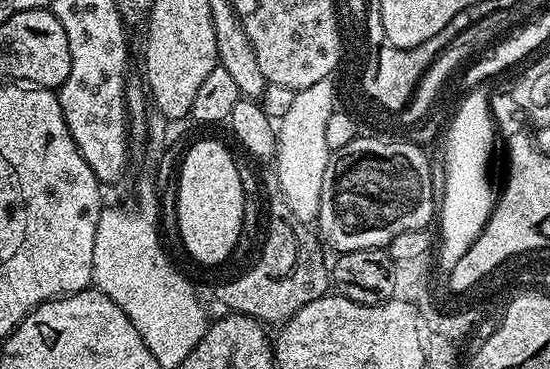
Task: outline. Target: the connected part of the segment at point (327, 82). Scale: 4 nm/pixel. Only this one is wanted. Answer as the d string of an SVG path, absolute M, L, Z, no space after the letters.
M326 78L317 80L317 84L309 84L309 88L295 91L289 112L285 112L285 116L277 122L274 177L281 184L289 212L293 212L297 220L308 224L314 223L319 217L321 180L325 180L325 168L333 153L325 141L325 124L329 124L329 116L333 116L337 109L333 83L331 78Z

